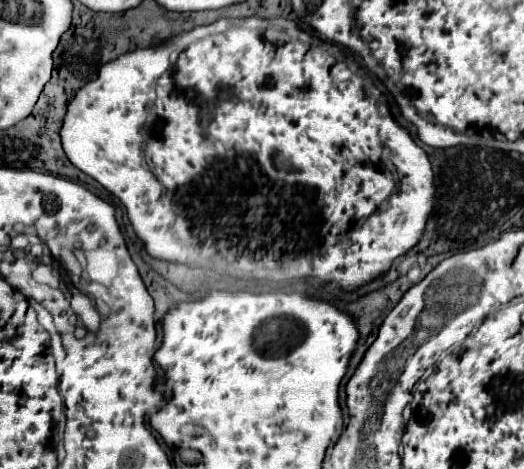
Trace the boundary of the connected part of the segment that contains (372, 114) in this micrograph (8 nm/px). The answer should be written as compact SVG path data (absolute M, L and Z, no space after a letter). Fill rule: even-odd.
M258 16L235 19L222 18L218 22L214 22L214 24L210 24L210 26L200 26L200 28L194 28L194 30L186 32L186 34L178 34L176 40L172 40L172 46L174 48L186 48L186 50L180 52L180 56L174 62L170 74L164 74L166 70L170 70L170 44L164 44L164 48L136 50L136 52L132 52L128 56L120 56L120 60L114 60L112 64L104 64L104 68L100 68L100 72L98 72L98 78L88 82L84 88L80 88L76 98L68 104L64 126L62 126L62 132L60 132L62 146L64 146L64 152L66 152L68 160L78 170L88 174L96 182L100 182L110 194L114 194L124 204L128 220L130 220L134 232L146 244L148 254L154 256L154 258L162 258L162 260L170 260L170 262L188 262L192 267L199 267L199 264L202 264L202 266L210 268L210 270L214 270L218 274L232 274L232 276L246 278L246 280L252 280L252 278L258 278L258 280L286 280L286 278L300 278L300 274L296 274L296 268L292 268L292 262L296 262L296 266L298 266L298 262L306 264L304 256L312 256L310 266L314 270L310 274L302 274L302 276L326 278L326 280L338 282L344 290L354 290L358 286L364 286L366 282L370 282L378 274L386 272L390 268L390 264L398 256L406 254L420 240L420 232L424 230L424 224L426 224L426 220L428 220L428 216L432 212L432 202L434 202L434 194L436 194L432 166L430 166L430 160L428 160L426 152L414 144L414 140L410 138L410 134L404 128L400 128L398 124L394 126L390 116L388 116L388 142L384 140L384 136L380 136L384 148L380 146L378 128L380 128L380 122L382 122L381 125L385 124L383 119L386 113L390 112L390 108L388 104L384 104L387 103L384 96L378 100L378 103L382 104L376 106L376 100L368 94L368 88L366 88L366 82L364 82L366 80L364 68L360 68L346 54L346 50L342 46L328 44L322 38L318 38L316 34L308 34L310 42L292 40L284 30L267 28L269 21ZM148 84L150 86L154 84L152 88L156 88L156 104L148 102L150 92L140 88L140 86L148 86ZM152 104L154 104L154 116L150 120L152 122L150 128L146 130L148 140L146 140L144 156L142 156L140 126L144 126L148 116L152 114ZM166 209L172 210L172 212L174 210L180 212L180 220L176 221L177 219L170 218Z

